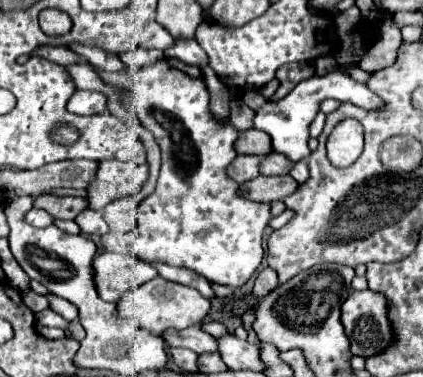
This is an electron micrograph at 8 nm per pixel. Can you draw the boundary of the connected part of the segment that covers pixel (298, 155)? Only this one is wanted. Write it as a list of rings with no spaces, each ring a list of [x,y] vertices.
[[[345,34],[341,36],[343,40],[343,50],[335,56],[337,58],[337,70],[325,74],[325,76],[313,76],[309,80],[303,80],[299,82],[293,92],[289,92],[285,98],[277,100],[277,102],[265,102],[257,112],[255,112],[255,120],[253,120],[253,128],[257,130],[263,130],[271,136],[271,146],[275,152],[279,154],[285,154],[291,162],[299,162],[303,158],[307,158],[311,152],[309,152],[309,146],[307,146],[307,140],[309,140],[309,124],[313,122],[315,114],[319,112],[319,104],[325,100],[325,98],[335,98],[335,100],[343,100],[343,102],[351,102],[355,106],[361,106],[365,110],[379,110],[383,108],[383,102],[377,94],[369,92],[365,84],[359,84],[355,80],[351,80],[347,74],[345,74],[345,68],[349,64],[357,64],[361,60],[361,54],[367,50],[367,46],[363,44],[361,52],[357,52],[355,56],[351,56],[347,50],[351,46],[351,36]]]

